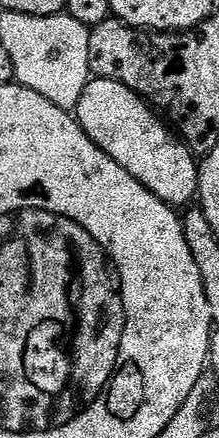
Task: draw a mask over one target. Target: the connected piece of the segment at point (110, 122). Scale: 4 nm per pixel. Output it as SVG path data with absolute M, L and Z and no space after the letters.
M93 79L85 87L85 95L81 95L81 103L73 113L89 139L109 159L125 167L137 183L157 195L157 199L172 207L187 207L196 200L199 167L195 154L164 124L160 114L129 87L113 79Z

